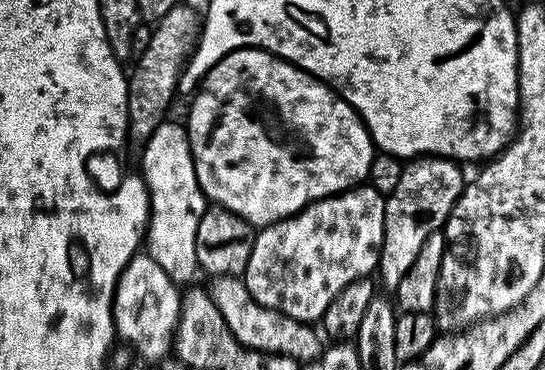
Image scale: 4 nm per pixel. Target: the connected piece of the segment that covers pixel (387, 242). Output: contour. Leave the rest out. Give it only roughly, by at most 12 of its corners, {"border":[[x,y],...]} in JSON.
{"border":[[409,160],[384,202],[378,281],[394,291],[443,230],[466,176]]}

